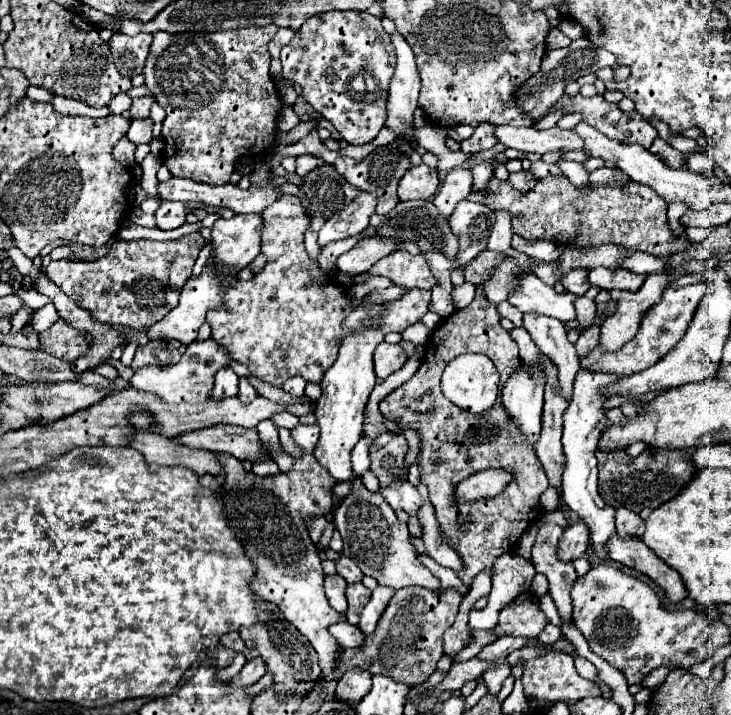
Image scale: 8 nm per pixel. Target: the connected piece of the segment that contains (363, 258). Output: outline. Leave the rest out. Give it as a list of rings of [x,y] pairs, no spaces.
[[[366,237],[362,241],[358,241],[348,253],[340,255],[336,259],[336,267],[342,271],[342,273],[348,273],[348,275],[358,275],[358,273],[364,273],[368,271],[378,259],[390,255],[394,251],[394,245],[396,245],[396,239],[386,239],[386,237]]]

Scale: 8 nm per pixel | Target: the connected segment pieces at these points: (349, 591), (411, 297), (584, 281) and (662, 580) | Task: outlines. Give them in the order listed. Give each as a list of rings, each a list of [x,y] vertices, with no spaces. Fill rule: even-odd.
[[[348,583],[346,585],[346,597],[348,597],[348,611],[346,611],[346,621],[352,625],[358,625],[360,611],[370,599],[370,589],[366,589],[362,583]]]
[[[410,289],[402,299],[390,301],[386,305],[386,313],[367,320],[366,327],[381,328],[382,333],[402,333],[408,325],[416,323],[426,311],[430,303],[428,289]]]
[[[574,269],[574,271],[570,271],[562,279],[562,285],[568,289],[568,293],[584,295],[590,289],[590,285],[588,285],[588,271],[586,269]]]
[[[614,533],[606,543],[606,551],[612,561],[624,563],[624,565],[648,575],[652,581],[656,581],[666,591],[666,595],[670,597],[672,603],[678,603],[680,599],[686,597],[686,589],[684,589],[680,575],[672,567],[668,567],[662,559],[658,559],[644,545],[644,541],[640,537],[624,539],[618,533]]]

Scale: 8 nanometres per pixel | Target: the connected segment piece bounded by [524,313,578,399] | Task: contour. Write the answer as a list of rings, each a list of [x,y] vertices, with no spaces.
[[[526,313],[524,329],[530,333],[538,349],[542,349],[542,353],[546,353],[558,367],[558,381],[562,381],[562,393],[566,393],[566,399],[570,399],[572,383],[578,373],[578,353],[566,337],[566,325],[540,313]]]

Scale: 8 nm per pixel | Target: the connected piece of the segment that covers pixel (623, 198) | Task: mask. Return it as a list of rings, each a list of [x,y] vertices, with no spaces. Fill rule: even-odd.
[[[548,175],[544,179],[536,181],[536,187],[522,193],[510,185],[510,181],[500,181],[492,179],[490,181],[490,197],[482,197],[484,205],[492,205],[494,209],[506,209],[512,213],[512,231],[518,233],[522,239],[534,243],[534,241],[552,241],[558,245],[576,245],[576,247],[586,247],[586,245],[596,245],[596,243],[618,243],[626,245],[628,249],[638,249],[646,253],[654,253],[660,257],[670,257],[674,253],[688,251],[690,239],[684,235],[676,237],[668,225],[666,217],[666,201],[648,185],[640,185],[634,181],[628,181],[626,185],[586,185],[584,189],[574,187],[566,175]]]

